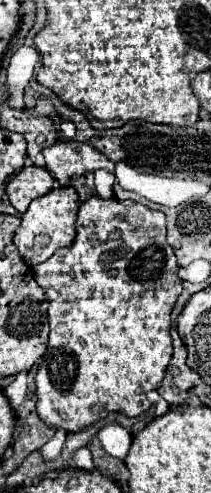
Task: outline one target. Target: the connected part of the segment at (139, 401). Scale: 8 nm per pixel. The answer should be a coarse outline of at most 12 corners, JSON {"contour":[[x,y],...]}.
{"contour":[[93,195],[33,267],[37,413],[151,407],[181,289],[165,213]]}

